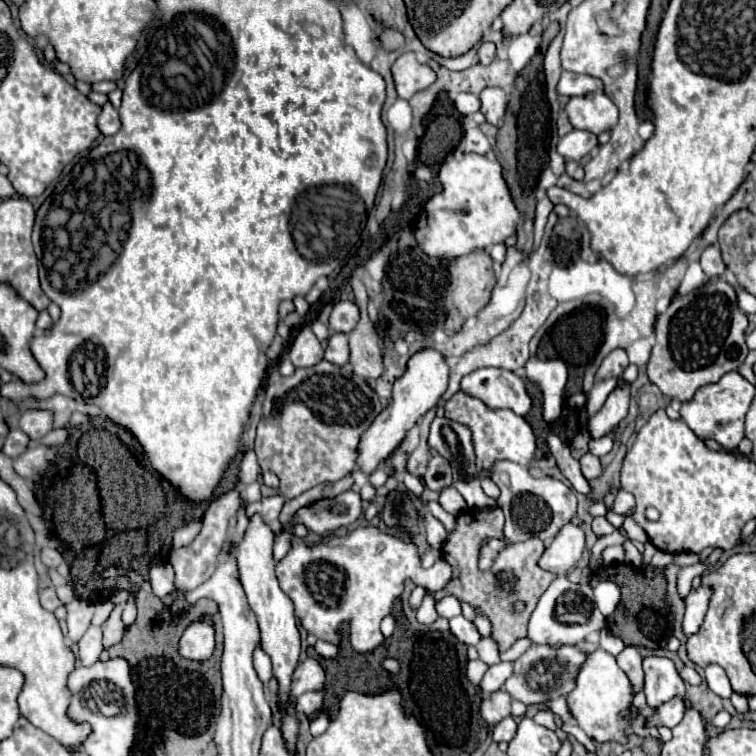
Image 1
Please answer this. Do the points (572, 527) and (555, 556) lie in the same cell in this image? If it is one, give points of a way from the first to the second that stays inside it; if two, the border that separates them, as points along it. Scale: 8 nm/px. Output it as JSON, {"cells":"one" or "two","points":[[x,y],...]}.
{"cells":"one","points":[[565,542]]}

